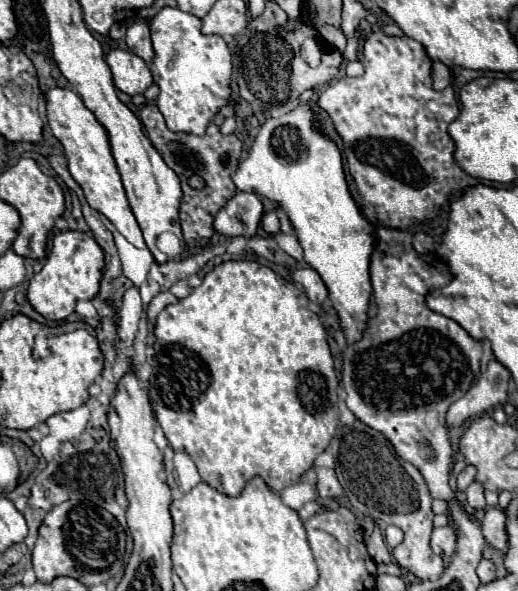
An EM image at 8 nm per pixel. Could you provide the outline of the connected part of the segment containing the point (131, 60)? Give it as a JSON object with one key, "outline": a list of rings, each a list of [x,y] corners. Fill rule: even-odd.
{"outline":[[[111,50],[105,58],[111,74],[113,74],[113,84],[121,92],[135,96],[143,94],[151,84],[153,76],[149,70],[149,64],[135,56],[133,52],[125,50]]]}

